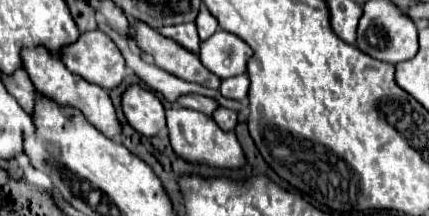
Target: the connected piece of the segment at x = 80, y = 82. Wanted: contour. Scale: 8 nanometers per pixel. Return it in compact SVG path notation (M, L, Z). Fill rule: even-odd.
M26 46L26 50L22 50L22 68L28 72L28 78L30 82L34 82L36 90L54 98L58 104L68 104L82 110L88 122L108 138L114 138L120 134L120 122L116 118L108 92L102 90L100 86L94 86L92 82L86 82L84 78L78 78L78 74L70 72L60 58L54 58L54 54L50 54L48 50L42 50L42 46Z

